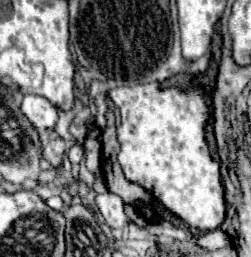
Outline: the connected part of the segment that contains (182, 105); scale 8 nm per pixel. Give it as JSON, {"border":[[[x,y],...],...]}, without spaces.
{"border":[[[158,82],[144,86],[122,86],[108,92],[114,106],[120,110],[118,142],[120,142],[120,166],[130,182],[140,184],[150,194],[154,194],[172,214],[180,216],[188,226],[198,230],[216,230],[226,216],[224,188],[220,180],[220,164],[212,160],[204,128],[210,120],[210,106],[206,102],[204,86],[192,86],[188,90],[160,88]]]}

